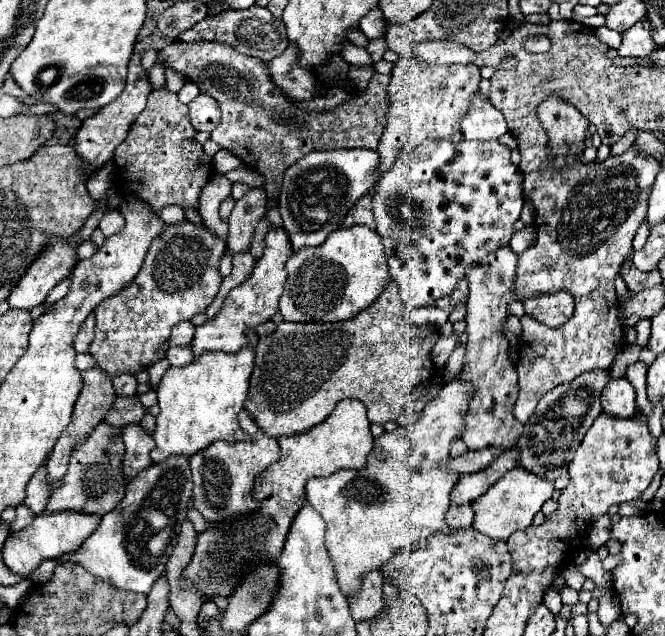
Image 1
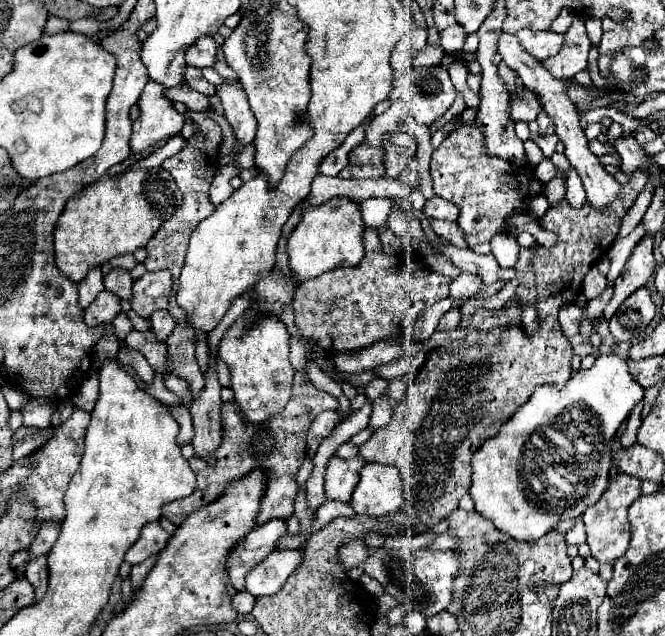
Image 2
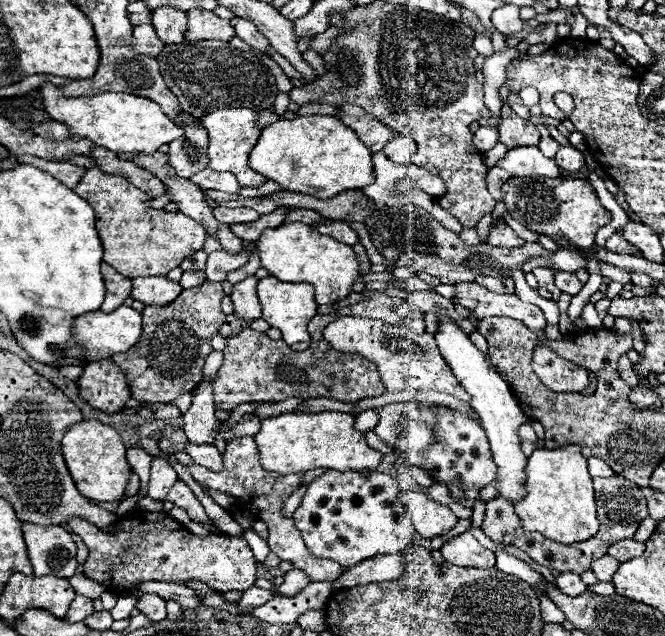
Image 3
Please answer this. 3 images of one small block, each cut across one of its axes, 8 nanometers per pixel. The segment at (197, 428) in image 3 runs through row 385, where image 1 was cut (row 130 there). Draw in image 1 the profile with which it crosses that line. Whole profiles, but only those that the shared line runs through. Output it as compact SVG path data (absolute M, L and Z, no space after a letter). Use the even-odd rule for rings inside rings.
M198 94L196 100L190 102L190 120L196 130L212 132L220 124L220 106L212 96Z

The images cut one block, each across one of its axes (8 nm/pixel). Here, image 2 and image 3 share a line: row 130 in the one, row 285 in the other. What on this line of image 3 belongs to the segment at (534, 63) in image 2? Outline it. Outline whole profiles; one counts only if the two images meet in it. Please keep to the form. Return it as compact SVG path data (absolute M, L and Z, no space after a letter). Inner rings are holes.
M556 272L556 286L562 290L562 292L566 292L566 294L578 294L580 290L582 290L582 282L578 280L578 276L576 274L572 274L572 272Z

